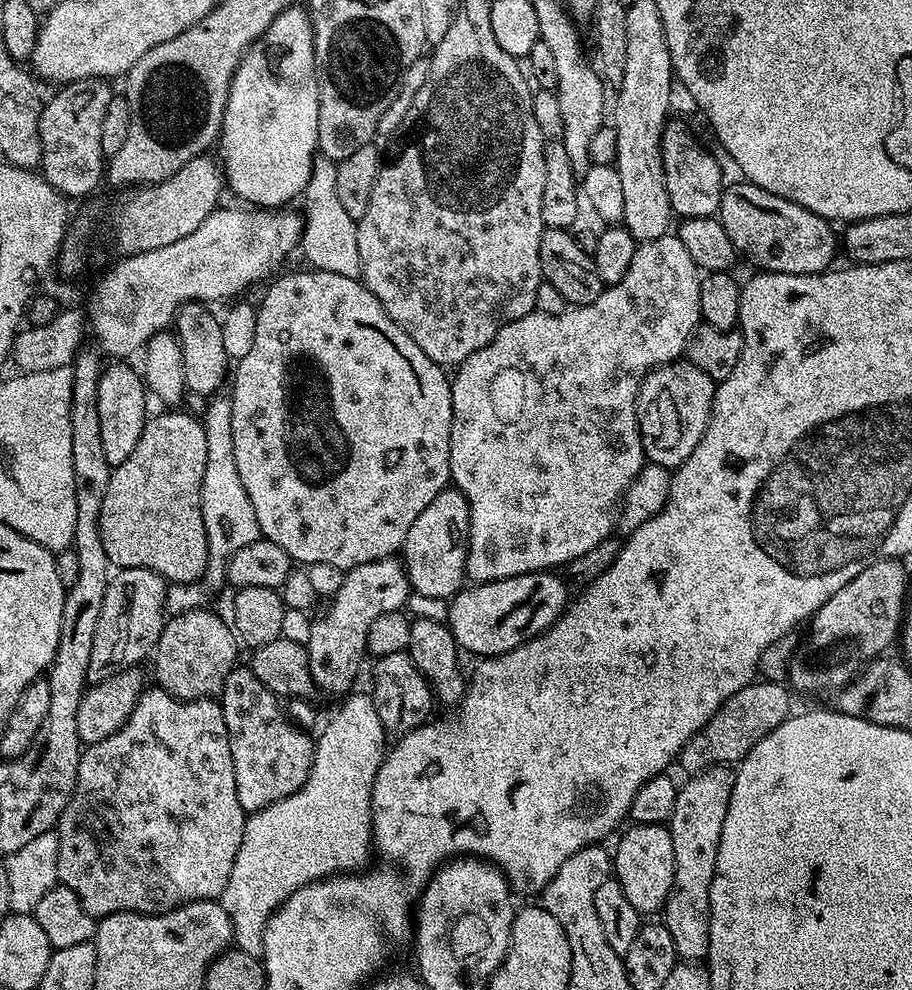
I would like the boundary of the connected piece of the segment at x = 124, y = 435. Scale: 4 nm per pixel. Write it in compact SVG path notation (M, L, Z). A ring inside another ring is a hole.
M112 362L100 373L98 382L98 415L102 421L102 447L106 462L113 466L126 462L138 438L142 438L144 422L150 415L148 409L149 393L146 391L144 377L139 371L131 368L128 362Z

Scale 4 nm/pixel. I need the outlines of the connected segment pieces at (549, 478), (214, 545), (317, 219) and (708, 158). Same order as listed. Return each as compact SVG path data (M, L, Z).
M669 234L662 238L637 243L630 270L626 270L621 280L605 287L603 294L594 302L569 307L562 314L542 314L533 310L522 318L502 326L498 334L482 350L474 350L455 369L451 377L452 386L452 425L450 426L450 480L455 488L468 499L470 510L470 530L468 531L468 567L466 576L472 582L505 580L521 576L527 572L556 570L566 566L574 558L582 558L586 550L594 550L598 542L609 539L617 531L618 513L622 508L624 493L644 469L646 457L640 423L636 417L636 403L642 382L649 372L664 364L679 361L685 355L688 339L701 323L698 306L701 271L686 246L675 236Z
M228 398L220 399L209 399L208 409L202 415L208 439L206 474L202 474L202 514L209 539L206 581L212 588L225 583L226 561L242 550L242 546L250 546L250 542L261 539L258 518L254 518L254 506L250 506L250 494L246 494L242 478L238 478L238 462L234 462L234 442L230 432L232 401Z
M317 155L310 170L310 179L306 182L302 193L304 208L302 219L304 233L300 235L299 247L304 248L304 256L309 260L311 267L318 272L342 274L342 278L360 280L362 258L358 258L358 234L356 233L356 220L346 214L342 201L338 199L336 179L338 170L337 161Z
M676 118L669 119L662 130L662 162L670 206L677 217L689 220L719 213L721 193L726 188L724 172L719 162L696 141L695 134Z

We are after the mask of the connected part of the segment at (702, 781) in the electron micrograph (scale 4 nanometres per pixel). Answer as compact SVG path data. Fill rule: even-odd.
M731 767L708 768L705 772L689 775L685 784L679 785L670 821L670 831L674 842L674 884L664 903L662 923L674 938L674 950L684 962L707 961L710 950L710 885L716 873L718 846L722 838L722 826L726 822L726 810L730 810L730 794L734 790L736 773Z

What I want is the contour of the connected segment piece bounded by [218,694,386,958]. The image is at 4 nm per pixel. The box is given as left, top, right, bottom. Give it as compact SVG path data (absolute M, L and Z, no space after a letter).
M357 694L349 695L347 699L343 701L345 704L329 718L328 725L325 726L324 733L321 734L320 740L318 736L318 739L315 741L316 753L314 754L314 762L312 763L312 769L304 785L294 794L290 794L286 798L282 798L262 810L251 813L244 821L242 846L238 846L238 858L234 862L234 870L230 870L230 882L222 895L218 897L218 903L224 907L232 923L232 936L235 947L241 952L245 952L257 958L263 957L264 927L266 926L266 922L274 915L276 909L280 907L280 904L286 902L299 888L307 884L312 884L315 880L324 880L327 876L355 873L357 870L363 869L365 865L369 863L368 855L370 857L373 855L374 849L370 843L372 839L372 787L374 786L374 778L378 774L378 770L382 766L386 755L386 743L384 744L386 733L382 726L382 718L378 718L378 710L374 710L374 702L372 701L371 695L356 695Z

